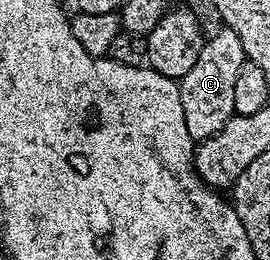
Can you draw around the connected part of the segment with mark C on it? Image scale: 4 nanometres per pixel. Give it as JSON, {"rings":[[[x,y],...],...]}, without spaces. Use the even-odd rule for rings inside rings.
{"rings":[[[224,26],[217,35],[204,41],[197,62],[179,82],[182,109],[185,110],[185,126],[192,140],[202,142],[213,138],[235,115],[234,83],[237,82],[238,71],[245,60],[244,46],[232,28]]]}

